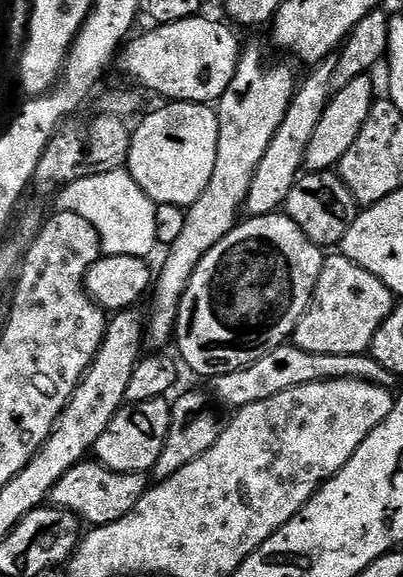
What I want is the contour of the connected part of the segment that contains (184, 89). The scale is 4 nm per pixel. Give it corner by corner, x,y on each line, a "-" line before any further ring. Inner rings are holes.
204,17
157,25
152,28
156,30
140,35
137,33
123,47
124,70
137,82
137,87
145,86
140,88
153,90
161,94
164,100
174,102
215,104
220,101
222,92
226,92
226,88
230,88
230,80
234,80
242,45
231,25

